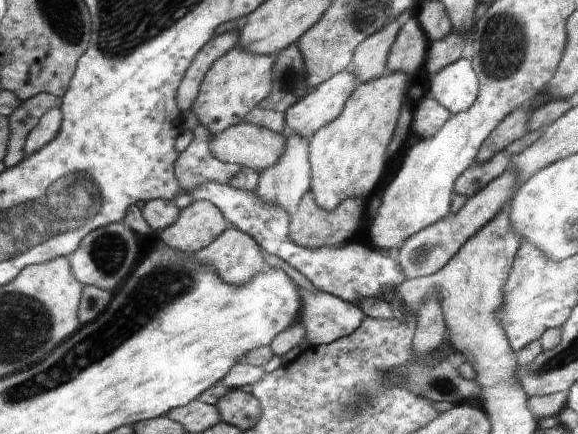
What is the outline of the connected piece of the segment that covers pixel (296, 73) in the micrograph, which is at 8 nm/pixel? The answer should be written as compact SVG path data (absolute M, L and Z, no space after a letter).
M296 43L274 56L274 83L269 97L257 106L286 113L310 91L304 55Z

